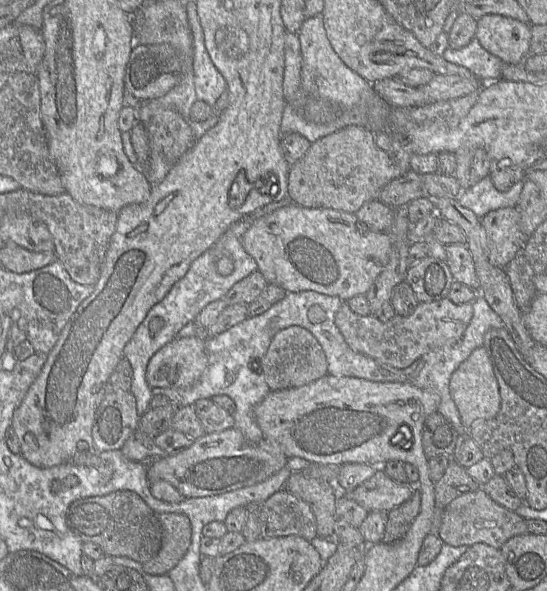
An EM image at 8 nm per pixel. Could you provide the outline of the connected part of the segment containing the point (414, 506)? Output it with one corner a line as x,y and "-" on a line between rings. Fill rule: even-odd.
415,486
410,499
387,512
387,523
381,542
389,544
401,539
419,514
420,507
421,494

